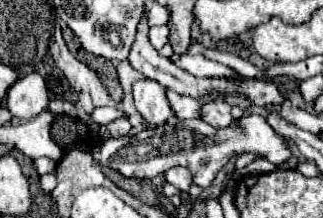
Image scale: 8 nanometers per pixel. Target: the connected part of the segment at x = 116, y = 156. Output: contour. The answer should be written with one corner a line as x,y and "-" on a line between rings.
259,115
241,117
239,121
233,121
233,125
227,127
227,129
223,129
223,131
213,129
209,123
205,123
205,121
201,121
201,119
187,119
187,121
183,119
183,121
179,121
177,125
167,125
167,123
165,123
163,129
159,129
159,127
147,127
147,129
143,129
143,131
137,133
137,135
127,135
127,137
119,137
119,139
109,139
109,141
101,143
101,145
93,151
93,155
95,155
95,159
99,159
99,165
109,165
111,169
119,171
121,175
125,175
125,177
137,177
137,179
153,179
155,173
161,173
161,165
183,165
183,167
187,167
187,169
191,171
193,183
199,185
201,189
207,189
207,187
211,187
215,175
225,167
225,163
227,163
231,157
241,155
241,153
247,153
247,151
251,151
251,153
255,153
255,155
259,155
259,157
269,159
273,165
283,165
283,163
291,157
285,139
283,139
281,135
277,135
277,133
273,131
273,127
271,127
263,117
259,117

